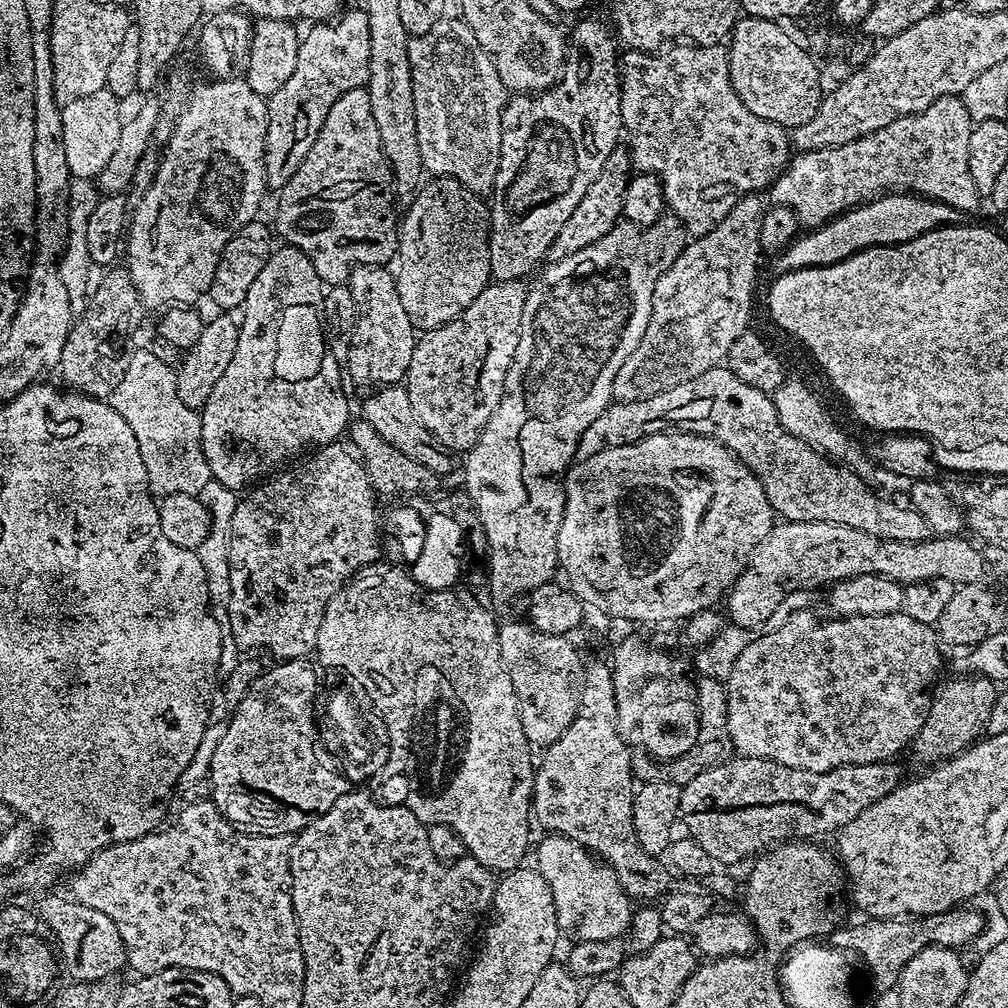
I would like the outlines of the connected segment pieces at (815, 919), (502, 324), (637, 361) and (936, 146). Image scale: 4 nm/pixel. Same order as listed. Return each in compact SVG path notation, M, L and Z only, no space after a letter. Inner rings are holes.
M797 838L791 842L785 842L783 844L776 845L775 848L771 849L767 854L761 855L759 859L755 861L756 864L752 868L752 873L748 876L748 889L744 892L744 908L743 911L746 913L748 920L751 921L753 927L756 930L759 939L762 941L763 947L766 946L772 952L782 952L781 954L787 953L789 950L796 948L799 945L803 945L805 942L811 941L813 938L816 938L816 935L819 934L820 928L827 929L828 924L828 911L832 908L832 903L836 900L836 895L840 892L840 874L842 878L842 868L838 863L837 857L832 856L824 848L819 848L819 843L809 842L804 838Z
M524 280L490 282L478 294L478 298L474 298L474 302L462 310L462 314L440 328L423 333L416 341L406 377L410 403L414 405L414 414L418 414L418 422L430 430L432 439L451 448L453 453L467 453L476 445L486 422L490 422L494 410L498 410L498 402L502 402L506 374L510 370L514 350L518 350L522 310L528 290L529 285Z
M749 194L733 206L730 214L714 226L705 236L697 236L685 243L682 254L661 274L654 286L652 305L650 306L650 322L646 326L646 334L642 334L642 342L638 342L638 350L626 358L622 370L614 378L612 398L615 403L638 402L646 398L654 398L662 390L670 390L674 386L682 386L682 382L690 382L690 378L698 378L698 374L706 374L706 370L723 365L730 346L738 336L749 331L752 320L752 295L756 292L756 271L762 268L760 256L760 235L766 203L760 194Z
M960 96L938 98L938 102L934 102L926 110L913 116L900 116L882 130L872 132L871 135L863 136L849 144L793 155L788 169L777 178L776 185L772 188L773 194L776 195L775 203L794 210L801 225L808 230L818 228L821 224L829 224L837 216L889 194L915 194L934 200L937 204L956 208L961 214L968 214L982 201L982 195L975 188L974 180L970 176L968 163L973 127L974 121L970 118Z

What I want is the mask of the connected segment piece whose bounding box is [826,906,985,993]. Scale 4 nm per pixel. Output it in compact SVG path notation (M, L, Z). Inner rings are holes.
M957 906L948 912L939 912L933 916L919 918L868 918L865 924L852 924L849 928L840 928L837 932L827 933L827 943L836 948L848 948L861 953L866 963L866 970L876 982L877 993L891 992L899 985L907 964L915 958L919 951L936 945L955 950L963 950L968 943L979 941L984 930L983 911L975 912L972 906Z

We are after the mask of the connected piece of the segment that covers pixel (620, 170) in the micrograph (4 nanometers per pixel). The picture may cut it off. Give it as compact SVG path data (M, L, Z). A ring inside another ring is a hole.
M618 146L610 154L610 158L606 158L605 164L602 165L602 174L598 174L598 178L590 182L590 190L586 190L582 202L574 206L574 214L570 214L566 226L558 230L558 238L554 238L547 259L555 262L570 254L578 254L578 250L586 250L586 246L594 246L598 238L606 238L606 234L610 234L610 230L621 223L628 181L633 175L632 153L627 147Z

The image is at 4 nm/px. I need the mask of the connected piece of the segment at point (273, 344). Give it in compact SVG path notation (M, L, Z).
M280 246L273 250L244 299L241 316L238 316L240 333L234 358L230 358L210 398L206 398L204 407L199 409L202 450L212 471L212 479L222 486L233 490L247 489L253 483L252 476L267 468L276 470L287 465L295 452L303 453L313 446L339 441L343 432L345 435L350 415L348 400L340 385L342 364L339 359L336 361L328 356L328 348L324 345L324 332L320 329L321 304L322 281L310 258L297 248Z

